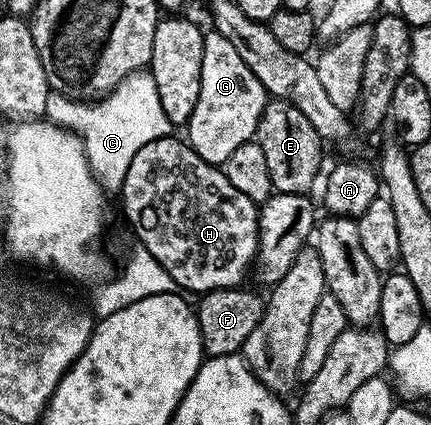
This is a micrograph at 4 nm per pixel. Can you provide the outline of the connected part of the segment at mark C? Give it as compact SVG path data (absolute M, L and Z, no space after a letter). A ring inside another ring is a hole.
M149 71L127 75L127 79L120 81L100 99L74 99L51 91L47 95L45 117L81 138L93 175L106 191L120 190L127 167L131 167L131 159L135 159L139 147L147 147L147 143L171 133L167 115L163 115L163 107L159 103L155 79Z

